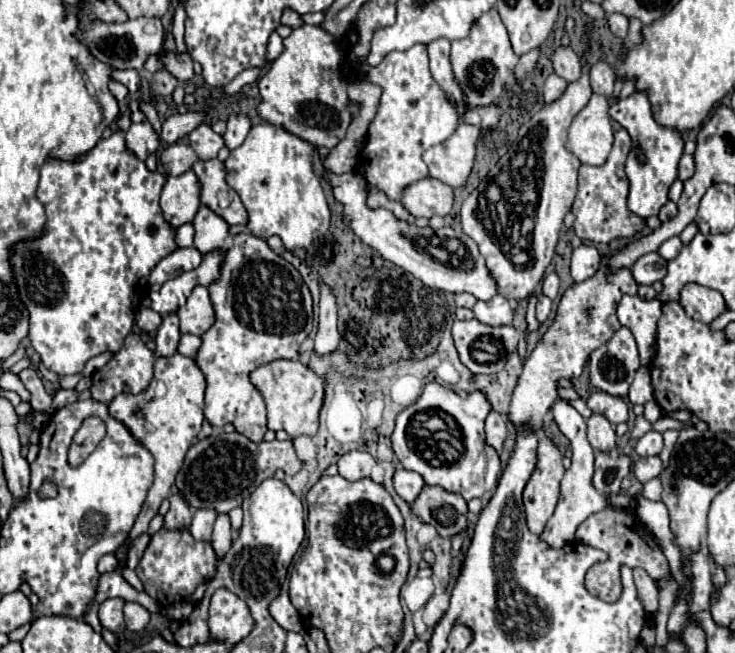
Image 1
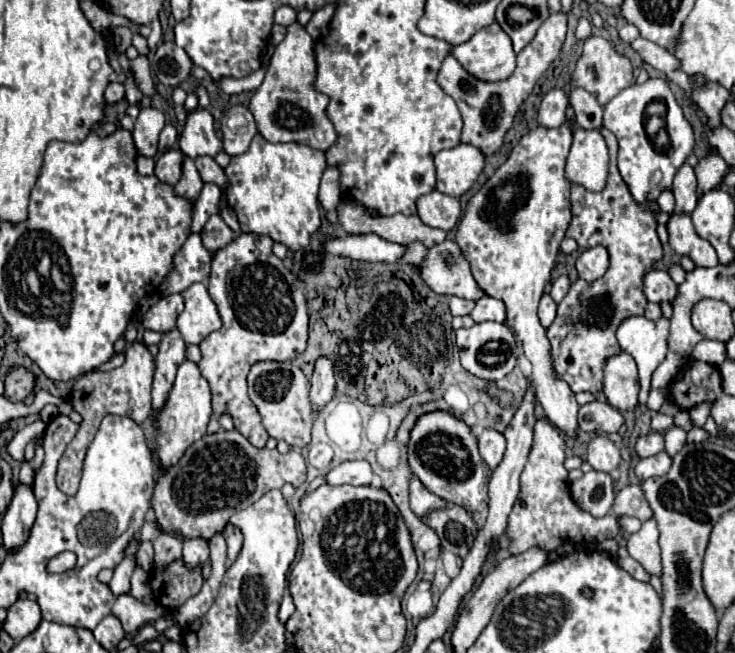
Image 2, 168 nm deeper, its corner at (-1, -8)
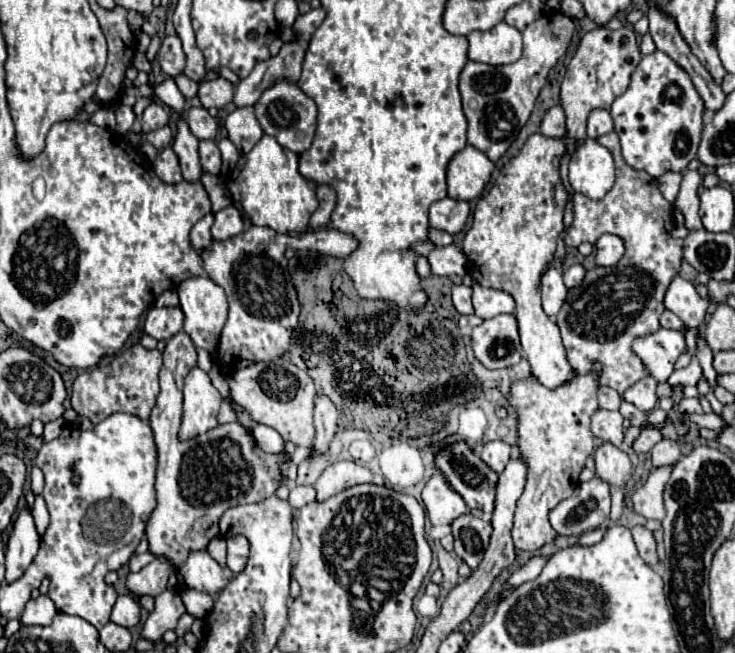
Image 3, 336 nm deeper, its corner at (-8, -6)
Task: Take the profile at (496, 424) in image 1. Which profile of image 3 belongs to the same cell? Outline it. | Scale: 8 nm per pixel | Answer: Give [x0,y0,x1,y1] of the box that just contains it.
[479,441,511,473]

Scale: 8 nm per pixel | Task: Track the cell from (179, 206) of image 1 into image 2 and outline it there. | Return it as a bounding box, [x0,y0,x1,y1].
[174,155,202,201]

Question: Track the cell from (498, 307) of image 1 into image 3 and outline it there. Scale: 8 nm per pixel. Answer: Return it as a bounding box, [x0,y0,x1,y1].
[473,283,515,319]

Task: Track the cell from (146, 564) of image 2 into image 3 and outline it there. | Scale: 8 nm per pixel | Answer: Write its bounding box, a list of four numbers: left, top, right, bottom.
[129,551,155,573]

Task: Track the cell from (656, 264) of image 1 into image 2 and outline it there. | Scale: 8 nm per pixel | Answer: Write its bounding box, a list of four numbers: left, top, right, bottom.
[644,269,678,303]

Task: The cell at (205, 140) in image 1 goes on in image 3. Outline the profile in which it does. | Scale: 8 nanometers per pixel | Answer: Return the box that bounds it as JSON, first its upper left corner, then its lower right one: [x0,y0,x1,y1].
[187,107,217,139]

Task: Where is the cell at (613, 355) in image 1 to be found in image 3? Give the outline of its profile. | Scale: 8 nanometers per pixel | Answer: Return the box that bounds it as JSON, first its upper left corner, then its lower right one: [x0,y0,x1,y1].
[623,377,657,413]

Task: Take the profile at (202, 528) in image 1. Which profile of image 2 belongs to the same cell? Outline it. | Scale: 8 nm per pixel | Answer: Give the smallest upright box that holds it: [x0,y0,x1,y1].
[182,537,208,567]

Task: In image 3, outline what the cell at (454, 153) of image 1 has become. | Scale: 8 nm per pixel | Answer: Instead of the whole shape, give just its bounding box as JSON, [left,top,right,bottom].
[447,145,493,201]

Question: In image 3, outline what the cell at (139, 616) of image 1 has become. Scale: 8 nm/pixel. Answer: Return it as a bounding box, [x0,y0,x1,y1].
[111,595,141,629]

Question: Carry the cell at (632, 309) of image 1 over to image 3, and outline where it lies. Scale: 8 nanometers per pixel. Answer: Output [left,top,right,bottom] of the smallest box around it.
[633,329,685,383]

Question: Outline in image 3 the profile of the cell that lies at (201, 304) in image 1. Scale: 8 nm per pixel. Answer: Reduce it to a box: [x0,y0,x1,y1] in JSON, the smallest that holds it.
[179,275,227,353]

